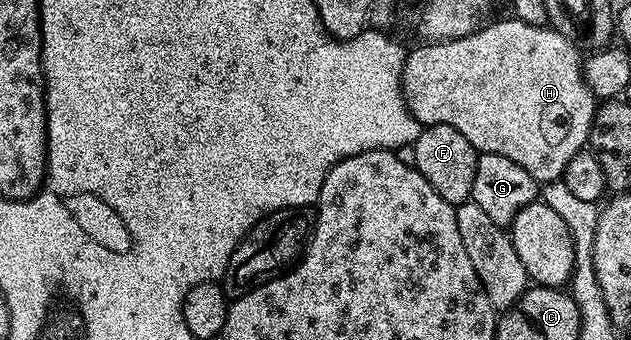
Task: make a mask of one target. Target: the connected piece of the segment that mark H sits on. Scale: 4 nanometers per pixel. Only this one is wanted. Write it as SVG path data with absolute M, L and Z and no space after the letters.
M514 17L490 23L488 22L478 31L469 33L465 37L423 41L418 44L420 47L414 48L412 46L408 50L407 60L403 66L403 100L407 102L407 107L413 113L415 120L423 127L449 125L453 129L457 129L457 133L461 133L461 137L465 137L465 141L474 145L476 151L484 155L500 155L501 157L509 157L509 161L517 161L517 165L521 165L521 169L525 169L533 176L536 184L542 185L562 180L565 165L569 165L569 161L573 161L575 154L588 146L591 126L597 110L595 94L589 89L587 82L583 80L581 54L579 55L578 49L566 39L567 35L564 32L557 31L550 25L538 27Z

